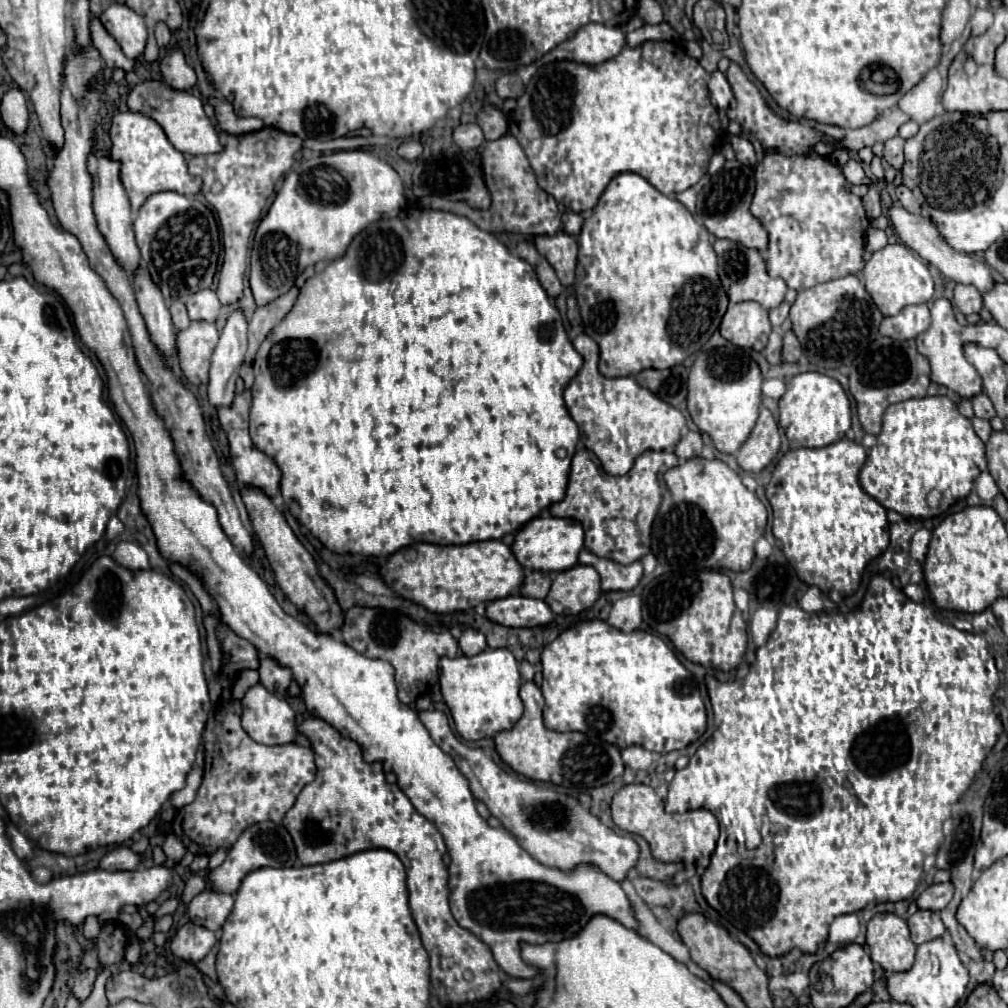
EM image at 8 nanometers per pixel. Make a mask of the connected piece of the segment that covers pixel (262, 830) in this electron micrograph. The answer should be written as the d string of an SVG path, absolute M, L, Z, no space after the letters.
M263 821L263 823L255 823L251 827L247 827L247 831L243 831L243 835L239 835L239 839L231 845L227 859L211 871L211 881L213 881L213 889L223 891L223 893L235 893L239 889L241 879L259 867L291 867L295 863L295 845L293 839L289 835L289 831L283 825L271 823L271 821Z

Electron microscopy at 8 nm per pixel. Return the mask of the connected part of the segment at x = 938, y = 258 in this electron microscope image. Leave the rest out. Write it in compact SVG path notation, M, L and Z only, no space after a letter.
M895 205L889 209L889 217L895 225L895 231L901 239L901 243L905 243L907 247L911 247L917 255L921 255L929 265L937 267L945 277L949 279L955 279L959 283L965 283L965 285L975 285L979 291L989 291L993 287L993 277L989 273L989 267L981 261L975 261L971 255L967 253L961 253L961 251L955 251L945 239L943 235L939 235L937 227L925 219L923 215L915 215L915 213L909 213L907 209L903 209L901 205Z

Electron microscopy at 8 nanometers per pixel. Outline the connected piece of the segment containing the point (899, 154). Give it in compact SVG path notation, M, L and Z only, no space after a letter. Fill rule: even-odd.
M893 137L893 139L885 141L885 155L883 155L883 159L897 171L903 167L903 145L905 145L903 137Z

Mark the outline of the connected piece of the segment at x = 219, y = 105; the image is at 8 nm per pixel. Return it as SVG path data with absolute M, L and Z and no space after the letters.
M213 99L211 105L215 107L217 121L219 121L221 129L227 131L227 133L231 133L231 135L243 135L243 133L259 131L259 129L265 127L261 119L243 119L243 117L237 117L237 115L233 113L233 107L231 107L227 101L217 101L217 99Z

